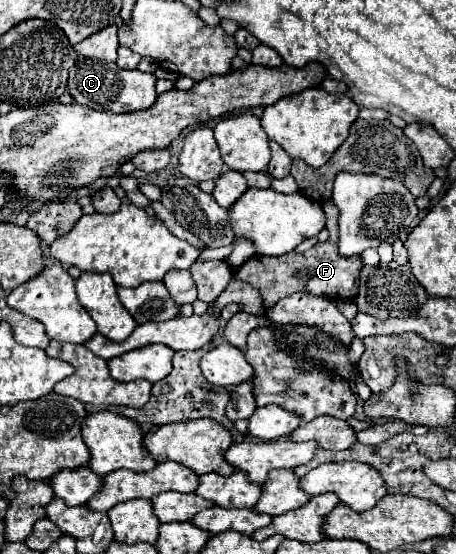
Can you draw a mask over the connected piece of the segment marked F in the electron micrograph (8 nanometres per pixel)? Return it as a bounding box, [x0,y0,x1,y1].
[235,199,363,310]

